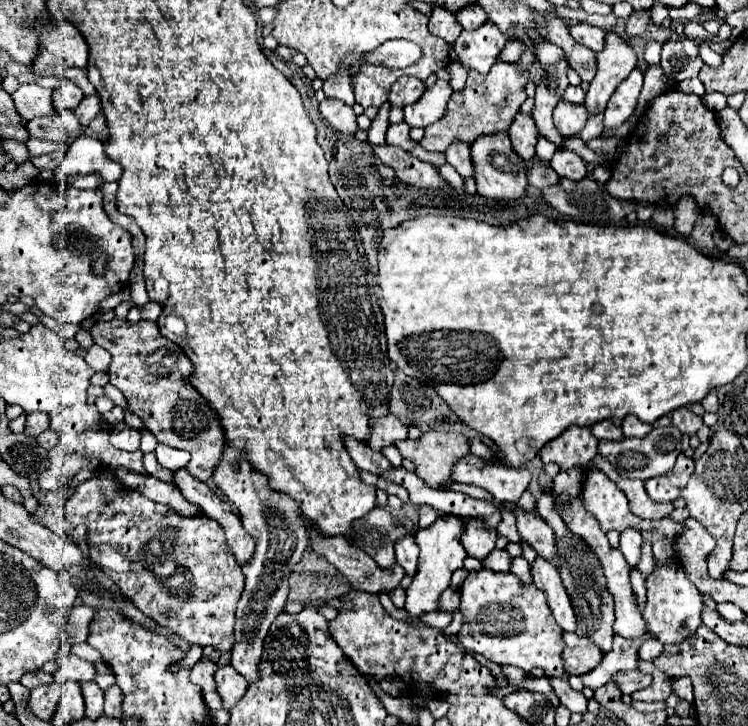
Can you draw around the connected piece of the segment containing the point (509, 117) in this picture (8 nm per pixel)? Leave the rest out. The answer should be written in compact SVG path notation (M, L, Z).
M501 60L495 62L487 76L471 70L465 88L461 92L451 94L445 116L425 128L425 138L421 140L421 146L427 152L445 152L447 146L455 140L461 140L467 146L471 146L471 142L475 142L475 138L483 134L507 132L507 128L515 120L515 114L527 98L523 92L527 80L529 76L525 72L519 74L517 64L507 64Z

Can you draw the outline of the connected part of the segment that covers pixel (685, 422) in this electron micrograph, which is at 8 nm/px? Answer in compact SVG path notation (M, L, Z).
M679 408L673 412L673 426L677 426L681 430L681 434L697 434L697 430L703 426L701 416L693 414L689 408Z

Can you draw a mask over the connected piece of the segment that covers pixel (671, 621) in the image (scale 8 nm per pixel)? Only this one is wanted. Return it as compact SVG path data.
M663 538L663 540L659 540L659 542L653 544L653 556L657 560L657 566L655 566L653 574L645 580L645 584L647 584L647 606L645 606L647 636L643 636L643 640L657 638L657 640L661 640L661 644L679 644L685 638L689 638L689 634L695 634L695 630L701 626L701 612L703 612L701 592L695 590L695 586L691 586L691 580L685 576L685 572L681 570L681 566L677 566L677 568L669 566L671 552L673 552L673 546L671 546L669 538Z

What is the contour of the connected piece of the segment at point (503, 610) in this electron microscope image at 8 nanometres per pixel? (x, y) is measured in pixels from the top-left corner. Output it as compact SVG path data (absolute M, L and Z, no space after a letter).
M469 572L461 584L463 628L459 642L465 650L477 652L501 666L517 666L525 672L541 668L547 678L565 676L561 628L551 616L545 594L535 586L525 586L511 572Z

